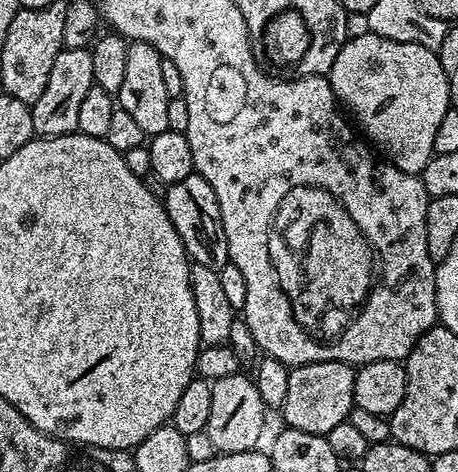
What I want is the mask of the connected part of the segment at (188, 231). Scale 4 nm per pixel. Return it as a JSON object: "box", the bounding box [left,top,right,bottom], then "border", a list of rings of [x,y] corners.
{"box":[165,174,227,269],"border":[[[200,174],[185,176],[185,180],[172,182],[168,185],[165,199],[167,215],[177,228],[187,249],[187,257],[194,264],[205,264],[205,268],[221,269],[227,263],[227,241],[221,224],[221,208],[217,204],[217,196],[213,196],[213,188],[209,180]]]}

